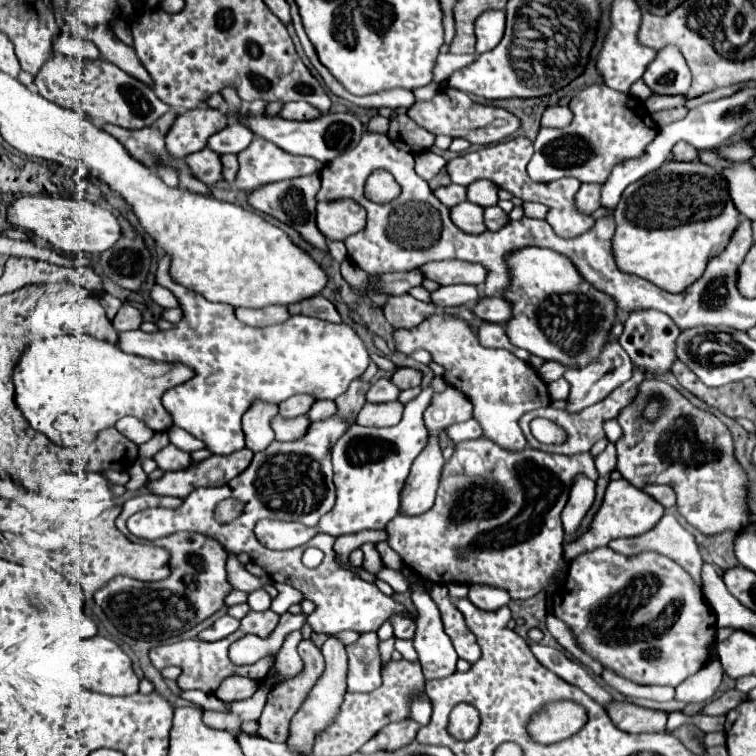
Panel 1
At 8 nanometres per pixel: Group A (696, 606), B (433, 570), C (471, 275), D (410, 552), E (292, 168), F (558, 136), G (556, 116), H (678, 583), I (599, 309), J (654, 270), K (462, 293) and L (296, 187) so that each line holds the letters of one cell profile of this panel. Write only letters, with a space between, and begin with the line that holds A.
A H
B D
C
E
F
G
I
J
K
L

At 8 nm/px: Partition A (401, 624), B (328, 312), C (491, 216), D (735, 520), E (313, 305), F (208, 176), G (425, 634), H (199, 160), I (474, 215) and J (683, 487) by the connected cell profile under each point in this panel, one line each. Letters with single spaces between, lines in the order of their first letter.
A
B E
C
D J
F H
G
I

